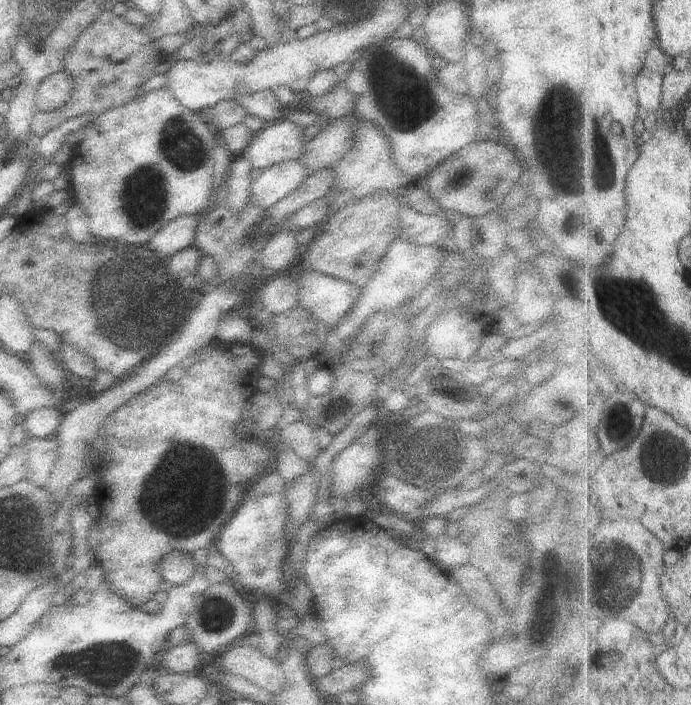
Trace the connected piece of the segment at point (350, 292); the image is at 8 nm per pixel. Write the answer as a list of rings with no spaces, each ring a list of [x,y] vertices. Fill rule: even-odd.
[[[303,265],[296,280],[298,305],[305,308],[314,320],[323,322],[327,333],[339,324],[359,298],[359,288],[355,284],[311,271]]]

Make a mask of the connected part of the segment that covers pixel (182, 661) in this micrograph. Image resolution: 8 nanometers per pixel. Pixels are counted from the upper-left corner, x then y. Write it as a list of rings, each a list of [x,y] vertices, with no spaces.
[[[193,641],[180,643],[179,645],[170,646],[163,653],[160,669],[179,675],[191,673],[193,668],[200,665],[204,660]]]

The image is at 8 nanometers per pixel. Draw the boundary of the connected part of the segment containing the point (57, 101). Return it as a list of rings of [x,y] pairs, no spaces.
[[[64,71],[48,75],[37,88],[34,104],[36,111],[47,113],[64,106],[71,99],[73,82]]]

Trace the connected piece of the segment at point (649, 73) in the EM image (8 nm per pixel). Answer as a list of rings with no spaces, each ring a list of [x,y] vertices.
[[[647,66],[639,74],[636,82],[638,104],[647,112],[662,113],[662,93],[665,73],[653,71]]]

